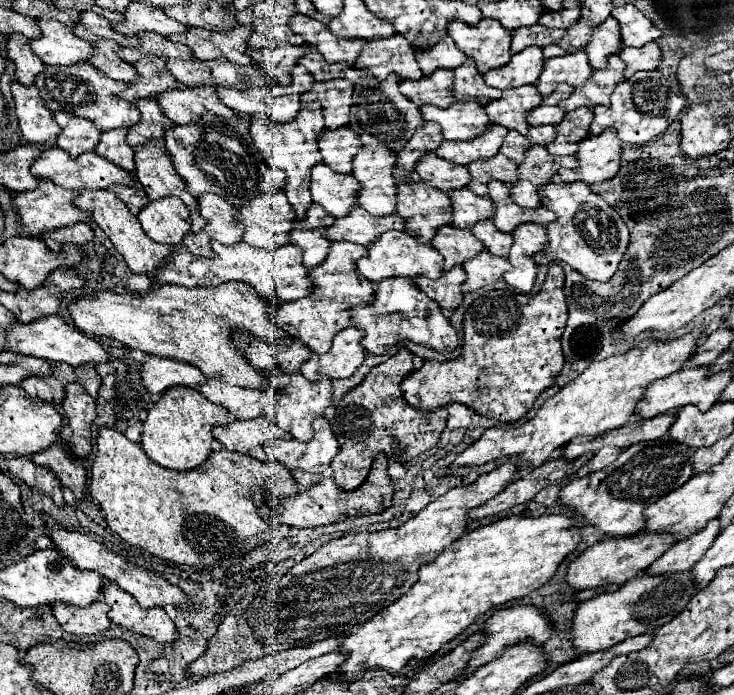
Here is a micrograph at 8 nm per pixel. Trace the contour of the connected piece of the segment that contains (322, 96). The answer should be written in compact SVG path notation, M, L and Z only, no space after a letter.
M312 88L306 94L302 94L302 100L306 100L306 102L320 100L326 128L334 130L334 128L348 124L348 114L350 114L350 104L352 104L352 88L344 88L344 90Z

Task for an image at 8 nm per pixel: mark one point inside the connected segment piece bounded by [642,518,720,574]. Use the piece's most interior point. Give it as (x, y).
(682, 555)

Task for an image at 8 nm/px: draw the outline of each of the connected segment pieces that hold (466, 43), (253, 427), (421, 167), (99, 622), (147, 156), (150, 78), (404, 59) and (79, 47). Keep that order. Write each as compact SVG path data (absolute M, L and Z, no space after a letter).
M484 18L476 26L450 22L448 34L466 56L476 60L480 74L504 66L510 60L510 30L502 30L500 22L492 18Z
M260 416L254 420L244 420L244 422L228 422L226 426L214 428L214 438L220 440L228 450L236 452L246 452L256 446L262 446L264 442L272 438L282 438L288 440L290 434L286 430L280 430L276 422L268 416Z
M424 154L424 158L420 158L420 162L416 164L416 172L432 188L438 188L442 192L464 188L470 182L466 166L456 166L448 160L440 160L436 154Z
M92 602L92 606L64 606L52 604L54 616L60 622L62 630L72 634L98 634L110 626L108 620L108 604L106 602Z
M162 138L148 142L148 146L136 146L134 162L136 162L136 176L142 182L150 200L158 200L168 194L178 196L190 210L192 230L200 230L206 224L206 220L198 212L196 198L186 190L184 180L174 170L172 160L164 150Z
M152 54L144 56L138 64L134 64L134 68L138 72L138 78L136 78L136 82L128 84L128 88L122 94L122 98L128 102L134 102L138 98L152 98L156 94L162 94L166 90L182 86L166 70L164 60L156 58Z
M394 34L392 38L368 40L368 50L360 54L360 62L356 62L356 66L372 68L372 72L378 74L380 80L384 80L388 74L398 74L402 78L414 80L422 76L412 48L402 34Z
M40 18L38 26L42 36L30 40L30 48L44 64L70 66L94 54L92 44L74 36L68 26L50 18Z

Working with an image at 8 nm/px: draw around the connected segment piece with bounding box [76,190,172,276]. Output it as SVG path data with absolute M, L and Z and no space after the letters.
M76 190L76 196L80 196L80 206L82 210L92 212L94 222L106 232L106 236L112 240L112 244L116 246L116 250L124 256L124 260L128 262L130 270L136 274L154 274L154 268L168 258L168 254L172 254L172 246L168 244L156 244L152 238L148 238L138 222L138 218L128 210L128 206L124 206L124 202L120 202L120 198L116 198L116 194L112 194L110 190Z

